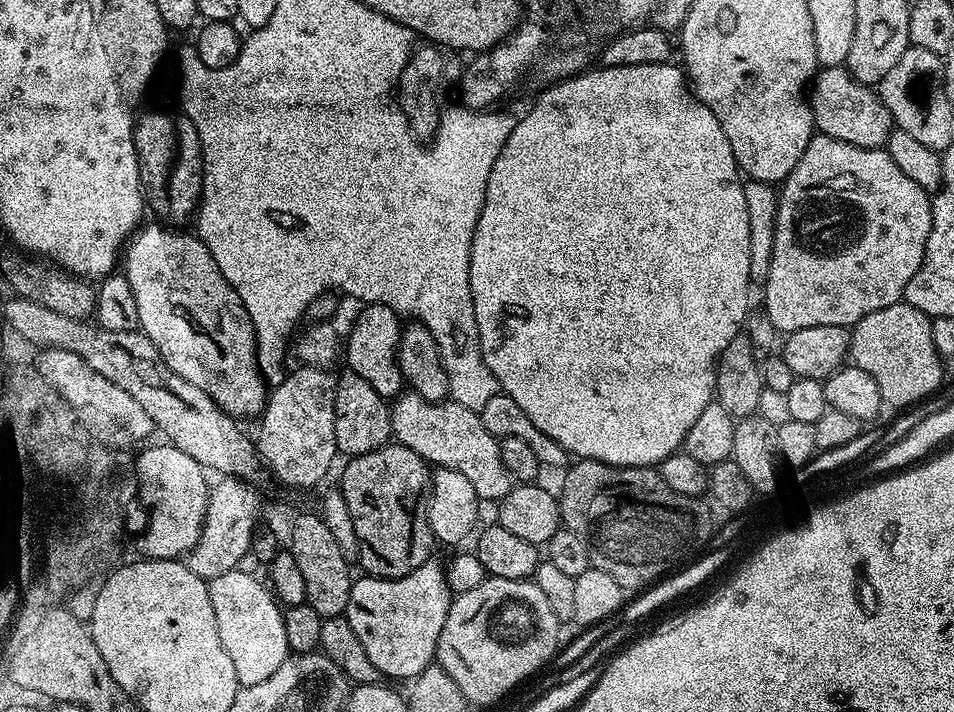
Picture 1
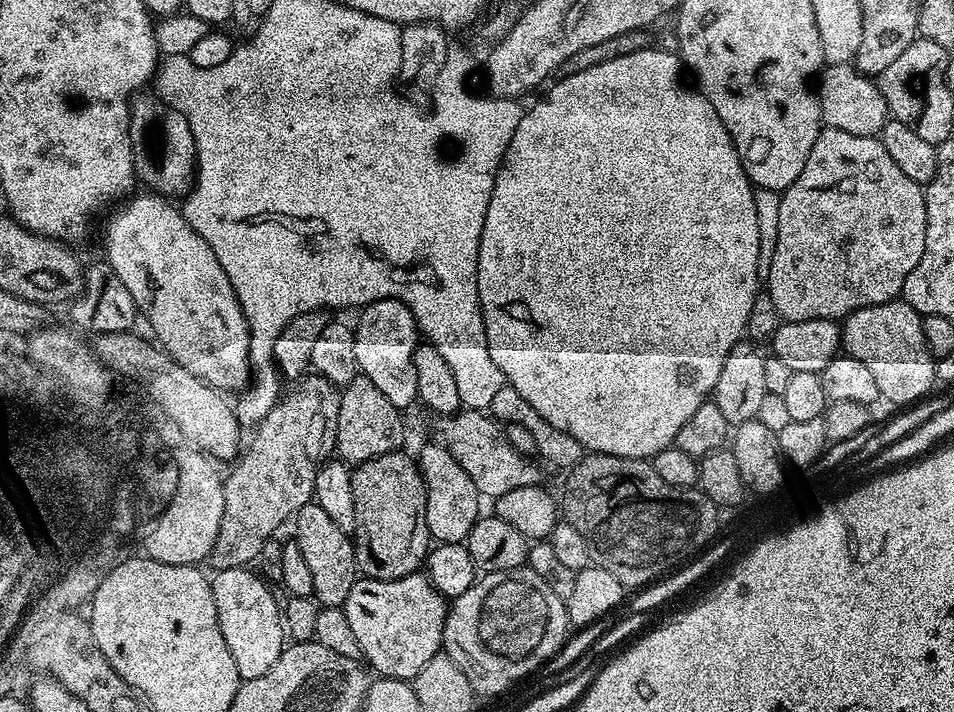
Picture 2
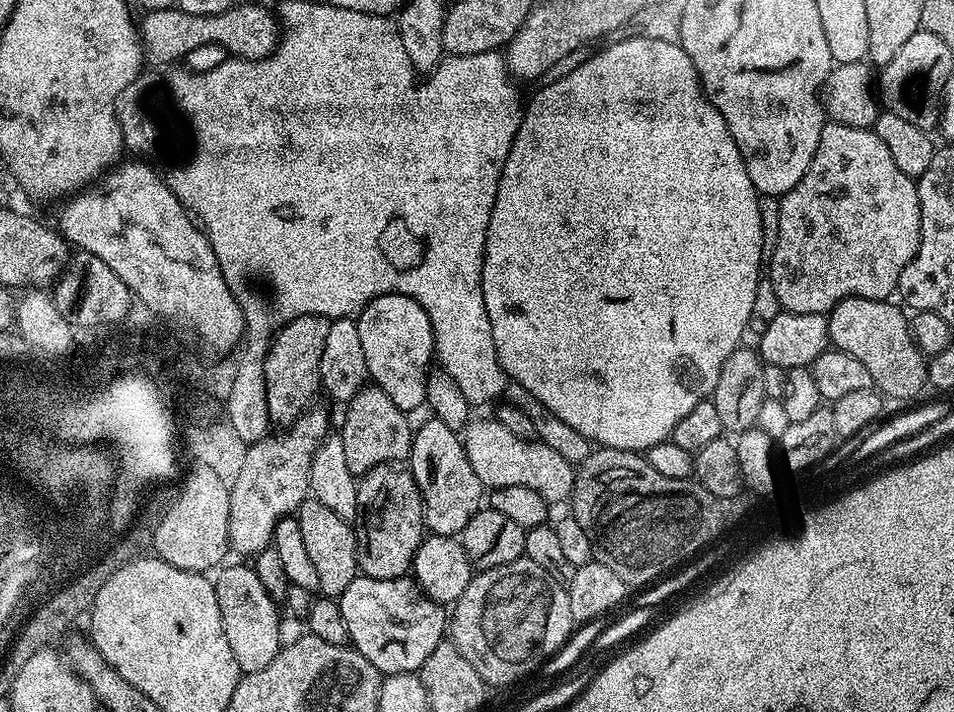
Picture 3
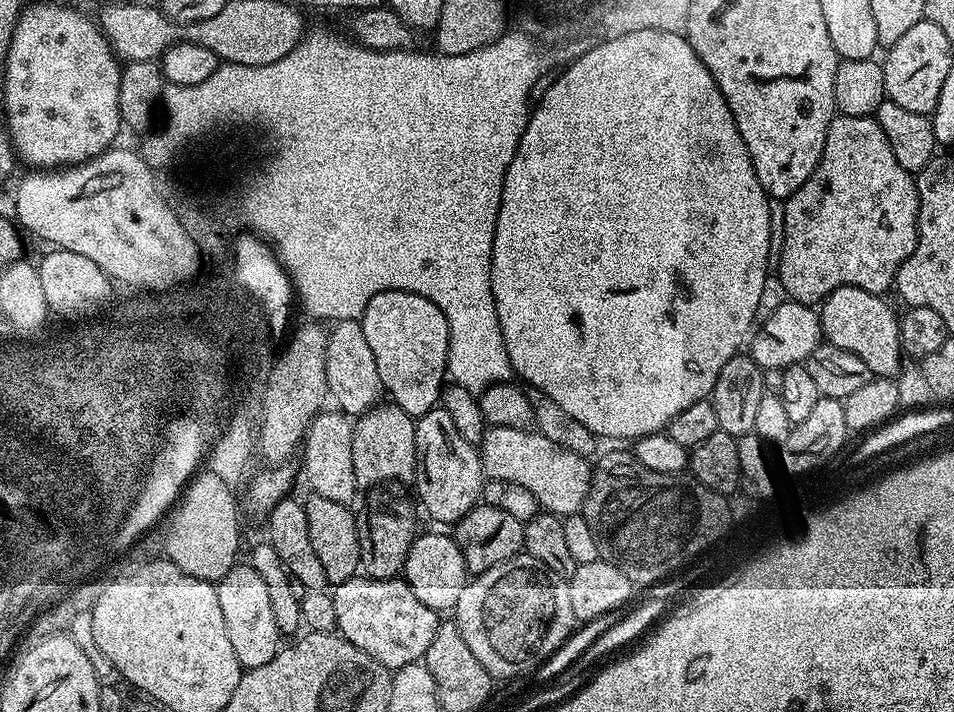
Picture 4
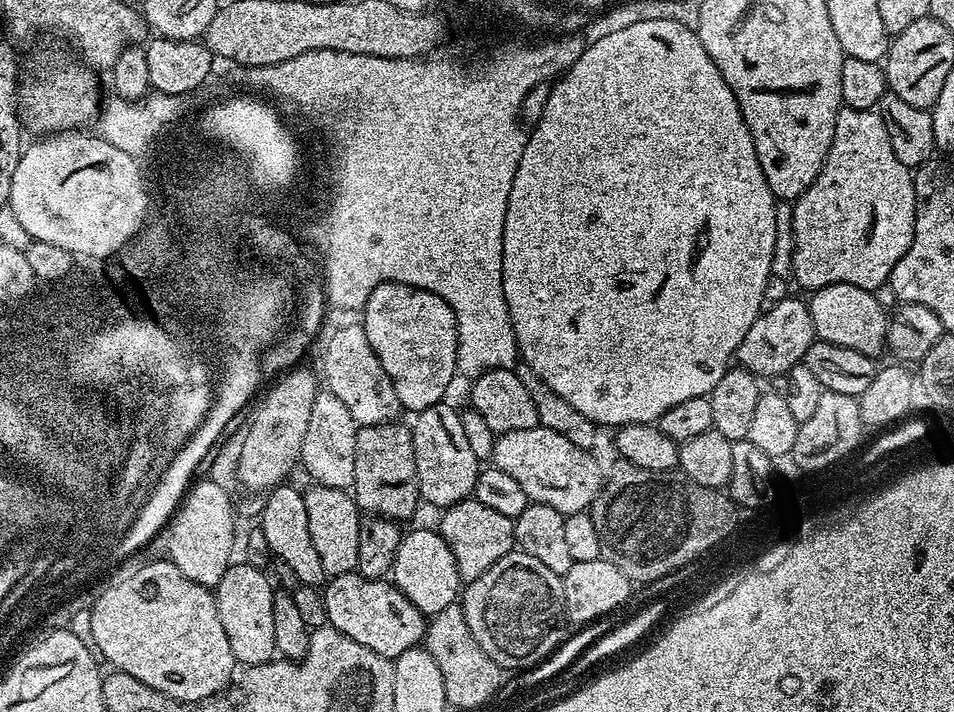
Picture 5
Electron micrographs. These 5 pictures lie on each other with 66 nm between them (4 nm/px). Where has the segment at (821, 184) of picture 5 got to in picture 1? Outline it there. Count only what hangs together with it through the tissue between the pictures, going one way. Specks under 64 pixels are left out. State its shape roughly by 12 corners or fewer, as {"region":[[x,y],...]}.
{"region":[[813,135],[778,192],[764,312],[787,334],[904,299],[929,189]]}

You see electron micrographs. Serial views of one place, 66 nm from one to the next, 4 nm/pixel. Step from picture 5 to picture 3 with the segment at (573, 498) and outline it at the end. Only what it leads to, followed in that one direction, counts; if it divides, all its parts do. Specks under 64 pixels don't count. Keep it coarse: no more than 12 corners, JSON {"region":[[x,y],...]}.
{"region":[[494,418],[462,439],[485,489],[530,486],[552,506],[571,497],[576,468]]}

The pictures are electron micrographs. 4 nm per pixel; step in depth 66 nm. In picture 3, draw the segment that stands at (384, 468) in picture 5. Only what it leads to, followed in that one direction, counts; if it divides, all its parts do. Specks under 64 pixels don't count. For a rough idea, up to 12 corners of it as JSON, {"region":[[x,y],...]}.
{"region":[[381,388],[347,401],[338,435],[355,477],[409,459],[409,413]]}

